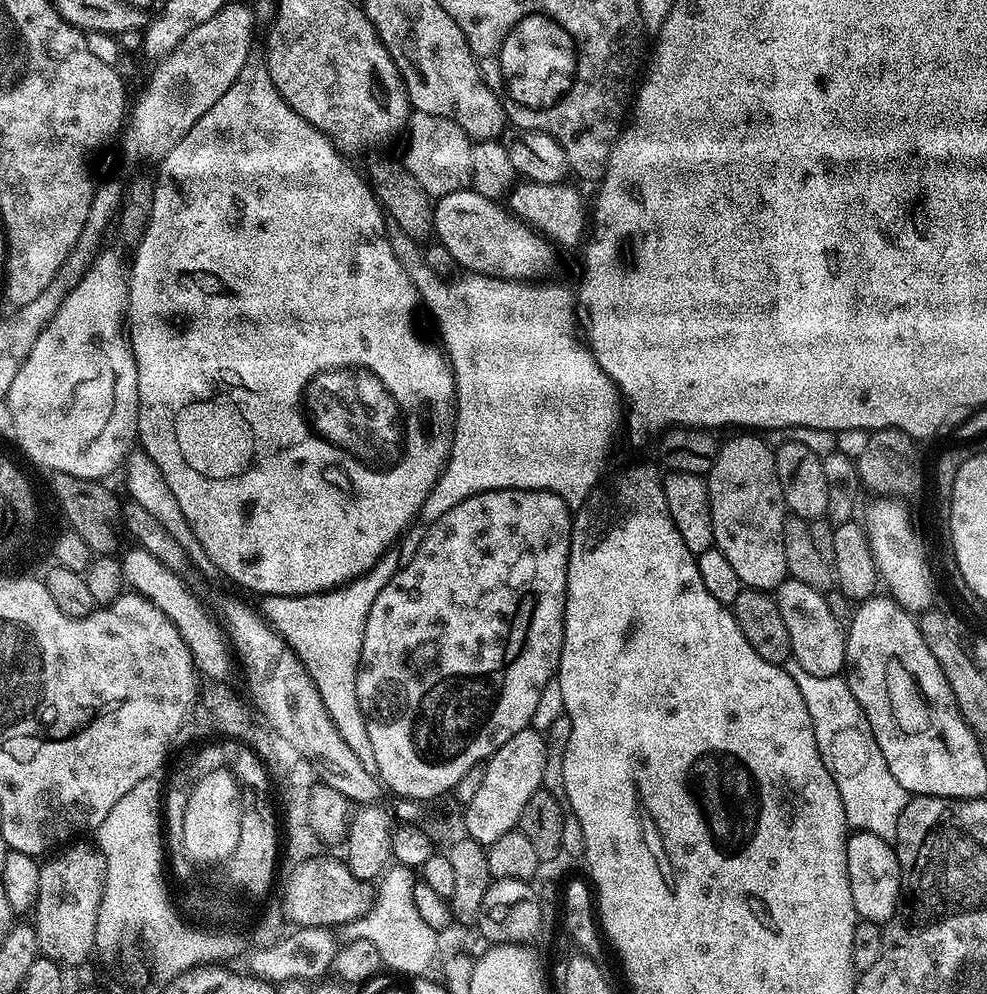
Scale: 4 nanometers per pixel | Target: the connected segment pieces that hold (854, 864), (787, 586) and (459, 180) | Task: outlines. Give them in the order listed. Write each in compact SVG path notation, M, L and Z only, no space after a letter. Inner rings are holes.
M853 831L846 846L850 898L854 898L854 910L860 920L869 920L881 926L887 924L900 903L900 863L895 847L878 834Z
M786 578L774 589L774 595L778 610L782 610L782 622L786 622L786 631L790 634L792 659L810 674L818 674L818 678L841 675L846 668L844 658L846 632L835 620L834 614L830 614L825 593L810 590L810 586Z
M413 111L406 125L408 149L402 163L407 172L426 190L426 194L439 198L446 194L465 191L471 185L474 165L470 159L473 140L450 118L438 114Z

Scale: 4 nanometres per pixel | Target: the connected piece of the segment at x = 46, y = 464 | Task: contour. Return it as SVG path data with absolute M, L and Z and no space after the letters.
M114 247L110 250L103 249L97 253L90 263L87 271L81 276L79 283L73 285L68 292L67 298L63 300L62 306L55 312L54 318L44 328L39 335L38 342L34 344L34 349L27 356L26 362L20 368L18 374L14 376L14 381L10 384L5 398L12 408L14 416L14 426L18 434L18 442L15 447L23 451L36 465L50 470L51 473L74 474L75 477L86 478L87 480L107 479L117 467L118 469L125 463L128 453L135 445L137 430L137 400L138 400L138 376L137 364L134 362L132 345L129 344L123 322L126 318L128 308L128 270L126 262L123 262L123 253Z

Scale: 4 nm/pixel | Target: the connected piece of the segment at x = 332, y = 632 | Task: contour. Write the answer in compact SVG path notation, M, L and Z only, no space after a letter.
M389 550L382 554L382 558L374 565L365 576L359 576L351 584L333 589L331 592L315 592L313 596L265 596L262 603L262 615L292 648L292 652L302 662L304 671L310 674L334 726L338 726L338 734L346 741L346 746L358 754L362 766L366 770L375 773L374 750L370 747L370 734L366 734L366 722L362 710L358 706L358 694L356 693L356 675L360 669L360 655L362 654L362 638L366 630L366 618L370 614L370 606L374 606L374 598L394 578L396 571L400 569L400 553Z

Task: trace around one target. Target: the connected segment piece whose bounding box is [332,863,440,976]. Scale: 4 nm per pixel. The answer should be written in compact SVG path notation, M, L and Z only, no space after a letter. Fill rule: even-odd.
M393 863L379 877L372 906L350 923L337 925L332 937L338 944L362 939L370 941L378 950L383 965L402 974L420 976L432 964L438 950L439 933L427 926L415 909L413 886L418 882L415 871L405 864Z

